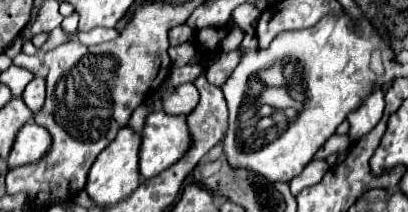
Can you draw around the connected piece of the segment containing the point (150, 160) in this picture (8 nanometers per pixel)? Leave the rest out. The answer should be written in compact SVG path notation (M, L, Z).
M153 109L141 131L139 149L139 173L149 179L163 169L171 167L185 155L189 147L189 131L185 115L167 115L161 109Z

